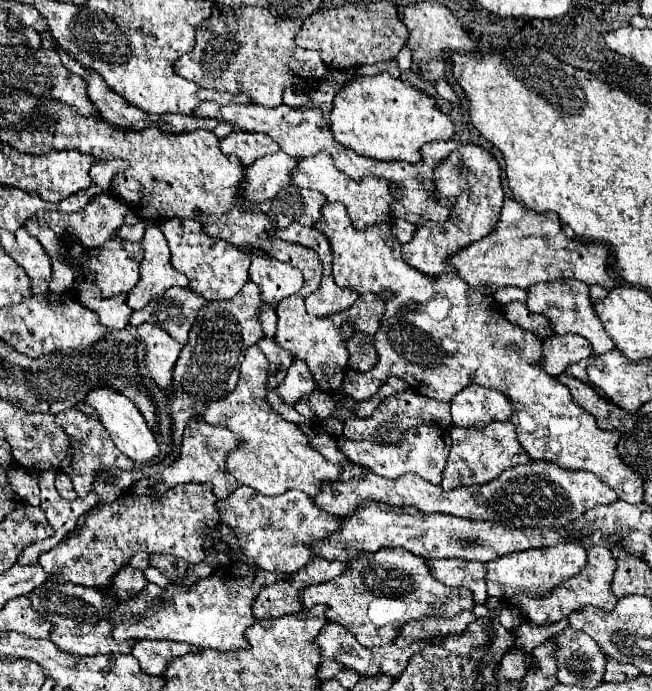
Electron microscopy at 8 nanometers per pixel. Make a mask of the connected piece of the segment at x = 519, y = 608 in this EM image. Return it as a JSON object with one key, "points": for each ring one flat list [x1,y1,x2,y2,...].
{"points":[[592,546,592,548,588,550,588,564,586,564,584,570,580,570,580,574,572,576,570,580,564,580,560,586,554,586,550,592,546,592,546,594,542,596,542,600,538,600,538,598,528,598,526,594,518,594,514,600,510,600,510,608,514,608,524,620,530,620,530,622,534,622,534,624,558,622,558,620,566,618,570,612,574,612,574,610,578,610,578,608,584,608,584,606,596,606,596,608,612,610,612,608,616,606,616,602,618,602,618,598,616,598,614,592,612,592,612,576,614,576,614,572,616,572,616,560,614,560,614,556,610,554,610,550,608,550,608,548,602,548,602,546]]}

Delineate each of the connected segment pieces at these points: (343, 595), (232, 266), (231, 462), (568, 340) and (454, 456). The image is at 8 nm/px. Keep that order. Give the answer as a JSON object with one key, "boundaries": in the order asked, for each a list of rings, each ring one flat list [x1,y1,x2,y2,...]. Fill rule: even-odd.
{"boundaries":[[[382,548,380,552,360,552,358,556,348,560,348,570,344,574,328,582,322,582,318,586,306,586,300,594,300,602,304,604,304,608,324,604,326,618,330,622,342,624,364,646,384,646,384,644,394,642,398,628,410,620,420,620,432,614,456,616,458,612,472,610,474,606,472,592,468,588,448,588,432,580,428,568,424,566,424,560,420,560,420,556,412,556,410,552,404,552,404,548]],[[190,218,164,220,160,224,160,230,168,240,172,266,176,266,178,272,186,274,186,278,190,280,190,288,202,294,204,298,208,300,234,298,242,290,242,286,250,280,250,274,248,274,250,258,238,246,226,240,208,236,198,220,190,220]],[[250,346,246,350,242,370,240,370,240,380,234,392,226,394,220,400,206,402,206,410,202,414,202,418,208,424,224,426,242,438,242,442,226,456,226,468,236,478,236,482,244,486,252,486,268,496,276,496,290,488,296,488,312,498,316,496,324,480,334,482,334,480,362,478,364,474,362,466,356,464,336,466,328,462,322,454,318,454,308,444,306,436,300,432,296,424,286,422,282,416,272,412,270,404,266,402,266,370,268,370,268,362,264,360,262,352,256,346]],[[576,334,552,336,544,340,544,368,552,376,562,374,570,364,592,356,592,344]],[[492,422,480,432,454,426,450,430,450,438,452,438,452,450,446,468,442,472,442,484,440,484,444,490,488,484,508,468,514,468,518,464,532,464,532,458,528,456,528,452,524,452,520,442,516,440,516,430,512,428,512,422]]]}

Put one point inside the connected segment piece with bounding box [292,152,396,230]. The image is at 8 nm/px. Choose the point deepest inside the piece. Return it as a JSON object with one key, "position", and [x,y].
{"position":[368,201]}

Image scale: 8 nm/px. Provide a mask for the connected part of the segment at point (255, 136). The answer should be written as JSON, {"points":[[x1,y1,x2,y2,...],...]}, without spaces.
{"points":[[236,130,220,140,220,148,224,154,236,154,244,166,254,164,258,158,266,154,278,152,276,142,264,132]]}

